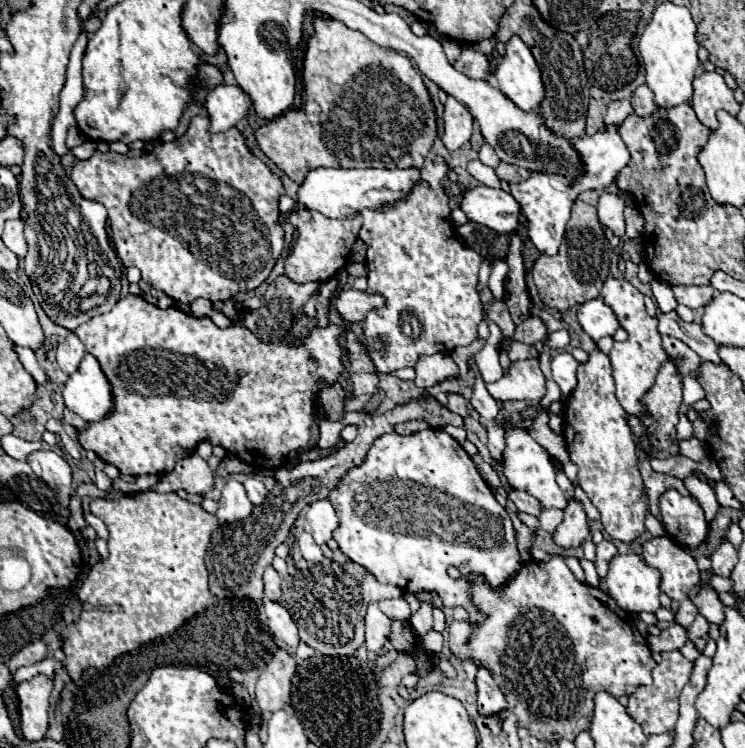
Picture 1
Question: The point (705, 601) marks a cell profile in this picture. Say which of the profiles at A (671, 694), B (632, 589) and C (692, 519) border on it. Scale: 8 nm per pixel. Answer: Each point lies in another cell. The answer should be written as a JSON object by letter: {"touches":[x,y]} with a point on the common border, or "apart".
{"A":"apart","B":"apart","C":"apart"}

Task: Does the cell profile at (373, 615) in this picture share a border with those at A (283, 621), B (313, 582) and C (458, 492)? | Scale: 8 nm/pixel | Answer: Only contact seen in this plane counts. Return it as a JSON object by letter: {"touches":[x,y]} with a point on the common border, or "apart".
{"A":"apart","B":{"touches":[364,619]},"C":"apart"}

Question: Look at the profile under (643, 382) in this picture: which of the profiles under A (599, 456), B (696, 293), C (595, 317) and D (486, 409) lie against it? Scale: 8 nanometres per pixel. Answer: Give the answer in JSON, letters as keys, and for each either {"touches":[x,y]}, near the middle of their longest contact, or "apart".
{"A":{"touches":[614,387]},"B":"apart","C":{"touches":[611,310]},"D":"apart"}

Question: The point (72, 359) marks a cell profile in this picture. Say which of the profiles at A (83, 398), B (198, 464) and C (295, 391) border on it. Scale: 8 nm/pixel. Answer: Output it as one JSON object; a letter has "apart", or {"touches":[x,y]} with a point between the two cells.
{"A":{"touches":[79,364]},"B":"apart","C":{"touches":[81,341]}}

